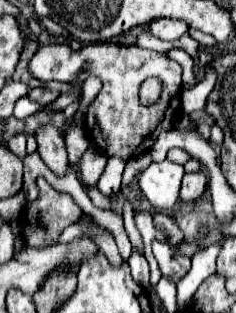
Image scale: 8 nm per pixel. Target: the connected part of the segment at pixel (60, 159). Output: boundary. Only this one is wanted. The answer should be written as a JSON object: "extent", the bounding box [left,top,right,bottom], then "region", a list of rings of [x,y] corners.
{"extent":[35,125,69,177],"region":[[[45,125],[39,131],[35,131],[35,137],[37,137],[37,151],[41,159],[55,175],[63,177],[69,169],[69,163],[67,163],[67,151],[61,139],[61,131],[53,125]]]}

